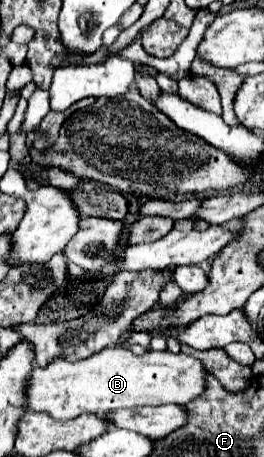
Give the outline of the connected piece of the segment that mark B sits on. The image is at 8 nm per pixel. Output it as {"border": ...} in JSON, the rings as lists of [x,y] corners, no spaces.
{"border":[[[105,348],[103,352],[93,354],[87,360],[79,362],[69,362],[69,360],[53,360],[47,368],[35,368],[31,378],[29,378],[29,410],[37,412],[49,412],[55,420],[71,420],[77,418],[79,414],[107,414],[107,410],[117,410],[117,408],[135,408],[135,406],[161,406],[161,404],[187,404],[203,390],[207,388],[207,374],[209,370],[205,364],[195,358],[187,356],[183,352],[173,354],[169,350],[161,352],[145,352],[143,356],[135,356],[131,350],[125,348]]]}

